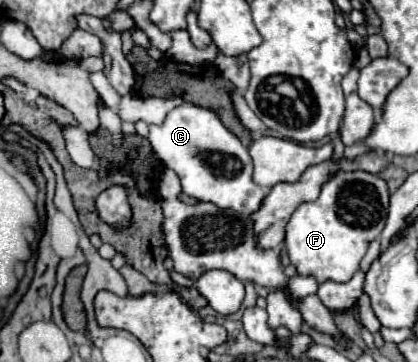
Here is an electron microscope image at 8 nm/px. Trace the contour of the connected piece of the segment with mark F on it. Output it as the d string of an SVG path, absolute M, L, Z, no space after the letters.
M338 170L322 184L320 196L314 202L304 202L292 212L292 218L288 220L288 226L286 226L286 240L284 240L288 258L298 274L302 274L302 276L314 274L318 284L322 284L326 280L344 284L354 276L354 272L358 272L360 260L364 258L368 244L374 238L378 238L384 228L386 216L388 216L386 180L382 180L378 174L370 174L364 170L352 170L352 172Z

